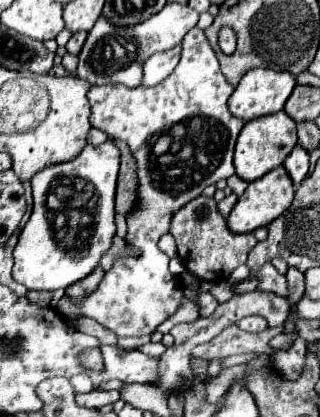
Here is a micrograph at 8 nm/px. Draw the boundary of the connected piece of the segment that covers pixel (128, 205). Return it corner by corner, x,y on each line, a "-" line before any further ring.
115,142
121,150
121,172
117,182
117,212
127,214
135,204
135,188
137,188
137,172
133,154
129,152
129,146
125,142

